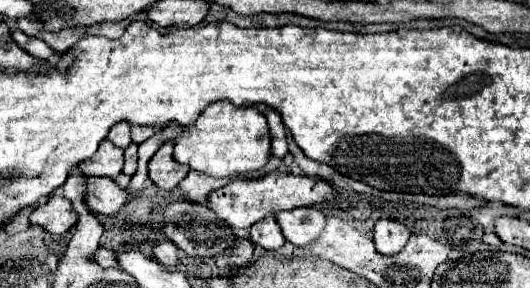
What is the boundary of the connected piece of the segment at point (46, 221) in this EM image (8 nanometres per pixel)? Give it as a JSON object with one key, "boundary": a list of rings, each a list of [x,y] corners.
{"boundary":[[[51,195],[43,205],[33,209],[29,221],[33,225],[41,225],[49,233],[59,235],[59,233],[69,231],[77,223],[77,217],[79,215],[75,213],[75,207],[69,199]]]}

